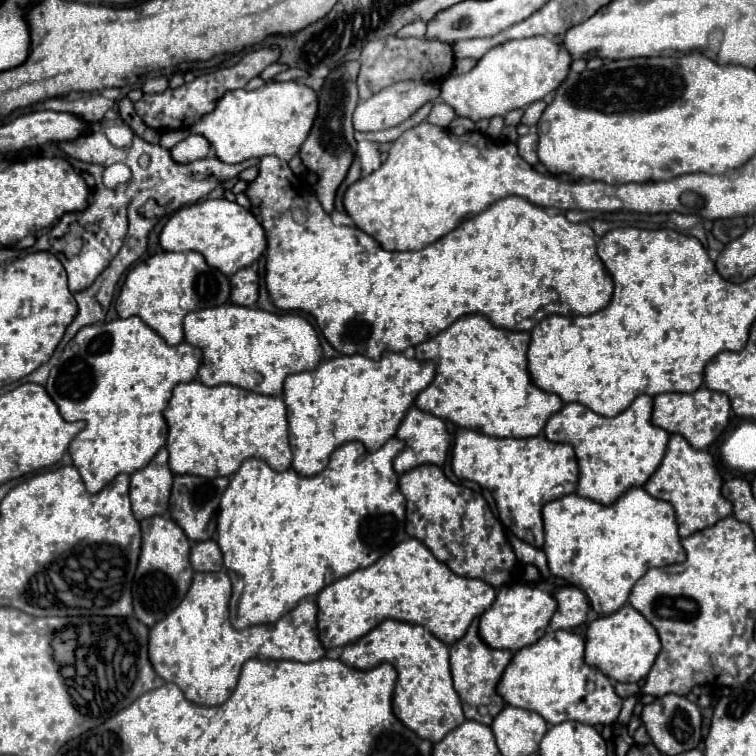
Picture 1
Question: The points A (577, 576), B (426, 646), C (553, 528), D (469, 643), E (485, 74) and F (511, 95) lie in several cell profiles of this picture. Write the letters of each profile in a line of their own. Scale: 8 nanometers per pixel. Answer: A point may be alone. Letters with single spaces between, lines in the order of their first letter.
A C
B
D
E F

